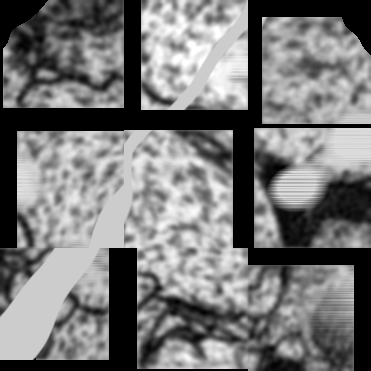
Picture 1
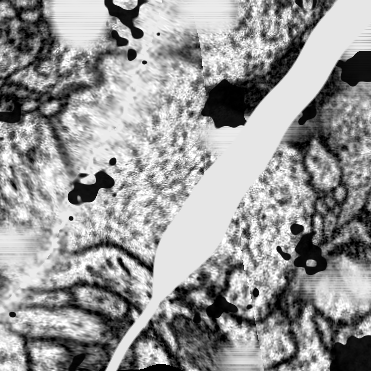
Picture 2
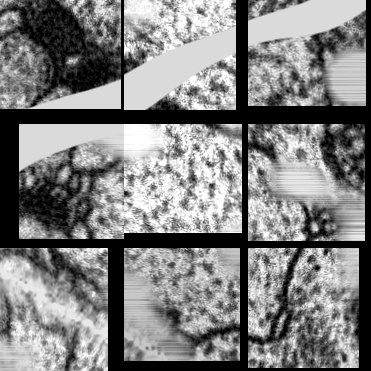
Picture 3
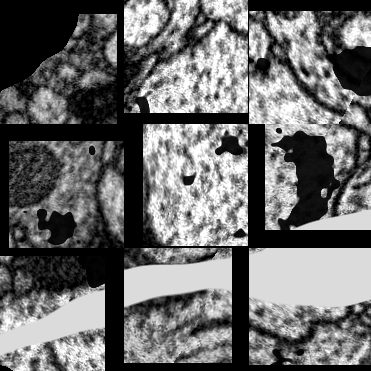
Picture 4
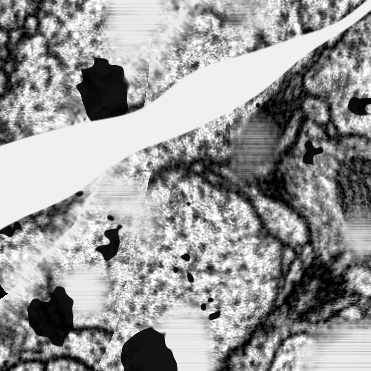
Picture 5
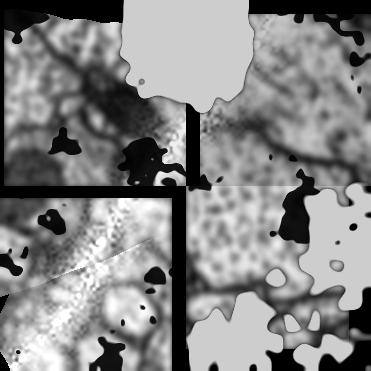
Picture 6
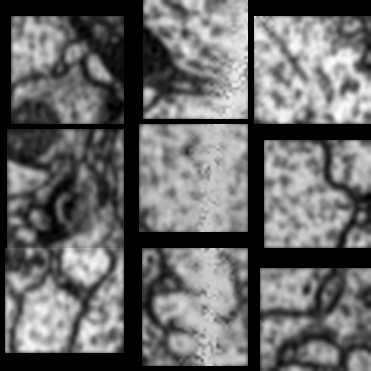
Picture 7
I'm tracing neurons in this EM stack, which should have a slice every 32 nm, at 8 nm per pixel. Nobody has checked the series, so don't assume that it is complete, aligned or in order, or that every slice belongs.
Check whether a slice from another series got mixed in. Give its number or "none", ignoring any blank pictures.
none

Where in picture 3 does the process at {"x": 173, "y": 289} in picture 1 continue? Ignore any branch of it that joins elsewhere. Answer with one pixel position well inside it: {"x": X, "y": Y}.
{"x": 181, "y": 219}

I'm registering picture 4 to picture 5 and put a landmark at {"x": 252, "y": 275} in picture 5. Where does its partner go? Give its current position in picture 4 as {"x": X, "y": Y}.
{"x": 163, "y": 132}

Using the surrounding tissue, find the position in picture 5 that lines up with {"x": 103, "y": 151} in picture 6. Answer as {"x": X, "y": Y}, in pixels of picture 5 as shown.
{"x": 291, "y": 170}

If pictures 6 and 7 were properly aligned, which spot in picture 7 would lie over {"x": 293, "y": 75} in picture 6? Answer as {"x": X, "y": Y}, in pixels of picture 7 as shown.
{"x": 279, "y": 52}

